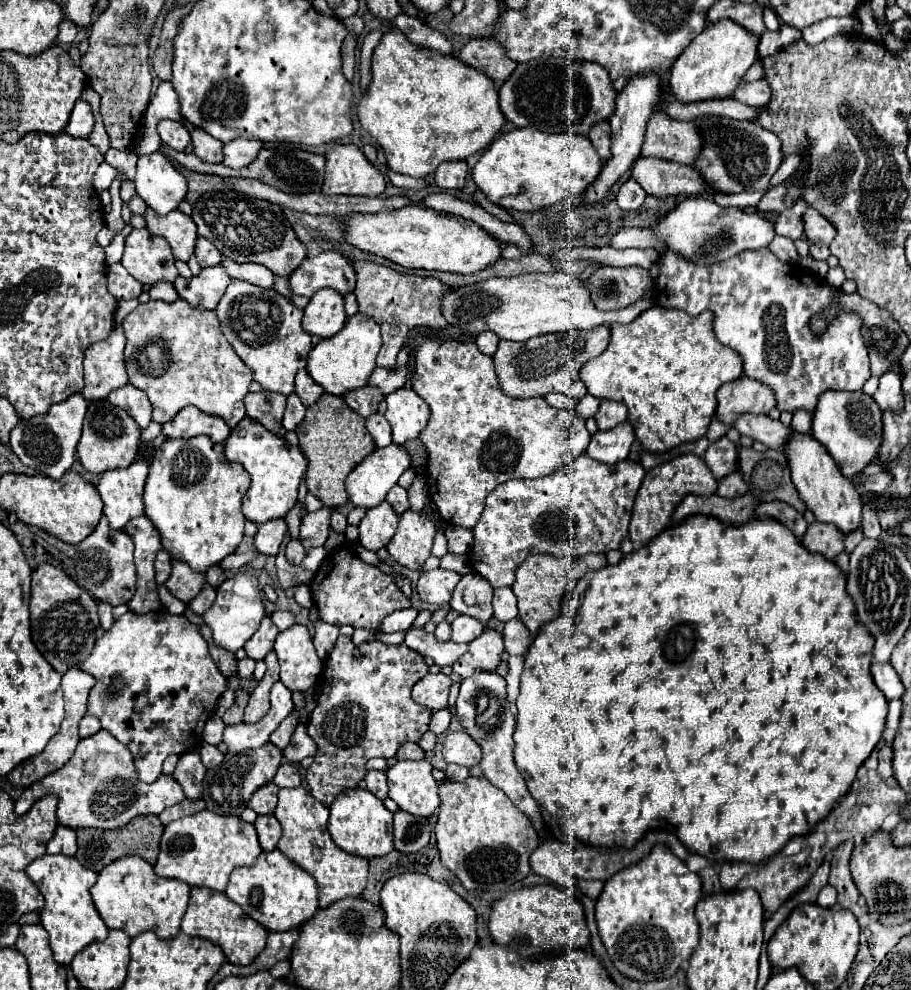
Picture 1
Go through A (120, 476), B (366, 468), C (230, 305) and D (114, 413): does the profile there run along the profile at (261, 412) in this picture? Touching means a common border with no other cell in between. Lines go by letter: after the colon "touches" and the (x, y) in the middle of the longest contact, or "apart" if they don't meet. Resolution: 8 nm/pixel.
A: apart
B: apart
C: touches (275, 392)
D: apart

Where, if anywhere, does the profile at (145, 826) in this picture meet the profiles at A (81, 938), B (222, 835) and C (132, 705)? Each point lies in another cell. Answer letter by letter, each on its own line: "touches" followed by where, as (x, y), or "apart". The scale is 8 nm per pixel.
A: touches (84, 865)
B: touches (159, 844)
C: apart

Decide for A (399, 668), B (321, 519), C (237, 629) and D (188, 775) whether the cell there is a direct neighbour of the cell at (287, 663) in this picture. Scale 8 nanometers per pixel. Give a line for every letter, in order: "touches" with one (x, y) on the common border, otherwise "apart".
A: touches (321, 673)
B: apart
C: apart
D: apart

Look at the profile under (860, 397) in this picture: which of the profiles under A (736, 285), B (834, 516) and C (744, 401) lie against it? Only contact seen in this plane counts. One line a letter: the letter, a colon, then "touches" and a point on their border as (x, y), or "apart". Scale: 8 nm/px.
A: touches (832, 390)
B: touches (831, 457)
C: apart

